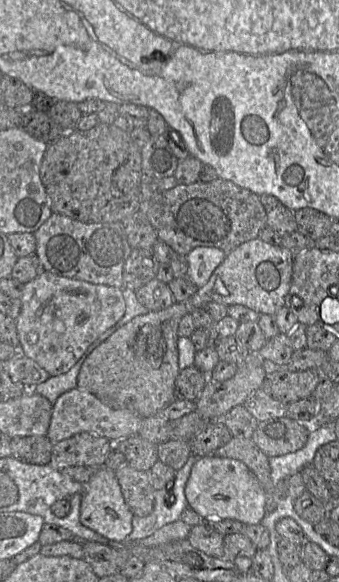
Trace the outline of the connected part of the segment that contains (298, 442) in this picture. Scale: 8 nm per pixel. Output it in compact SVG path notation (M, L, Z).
M286 415L258 422L252 440L269 458L300 450L307 442L310 425Z

